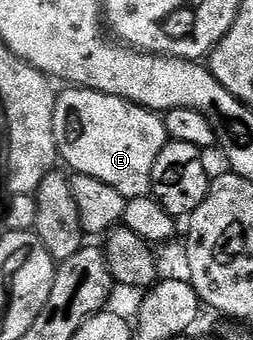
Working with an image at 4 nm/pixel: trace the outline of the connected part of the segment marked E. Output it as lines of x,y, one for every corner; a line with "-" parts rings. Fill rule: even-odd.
73,86
65,90
67,92
59,91
54,101
54,137
61,163
66,163
65,167
71,173
88,174
88,178
100,178
100,182
108,182
108,186
120,190
124,197
151,195
152,166
168,142
165,119
159,113
119,96

